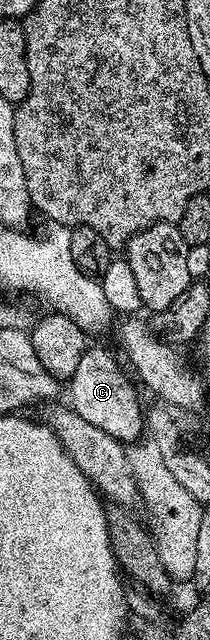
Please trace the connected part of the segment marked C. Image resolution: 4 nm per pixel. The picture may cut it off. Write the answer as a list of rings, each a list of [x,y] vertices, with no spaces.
[[[86,348],[83,359],[79,359],[79,367],[75,367],[75,375],[67,382],[69,388],[67,401],[75,412],[83,419],[87,419],[88,423],[107,431],[107,435],[111,435],[119,442],[130,443],[129,441],[135,440],[140,433],[143,433],[146,428],[146,418],[143,416],[141,401],[137,398],[138,386],[131,380],[122,362],[118,361],[105,349]]]

